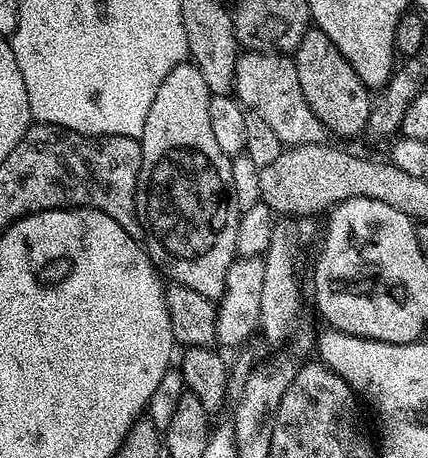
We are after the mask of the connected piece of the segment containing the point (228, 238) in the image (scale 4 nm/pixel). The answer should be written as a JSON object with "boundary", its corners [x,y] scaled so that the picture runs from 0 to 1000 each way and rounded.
{"boundary":[[[446,138],[409,142],[379,172],[341,277],[322,301],[332,330],[332,365],[318,410],[318,467],[336,507],[332,533],[355,566],[355,576],[395,616],[430,627],[453,627],[470,644],[509,653],[528,627],[528,592],[537,592],[556,555],[551,507],[561,493],[563,459],[551,454],[542,421],[542,356],[535,336],[509,321],[500,284],[491,279],[491,216],[472,155]]]}

